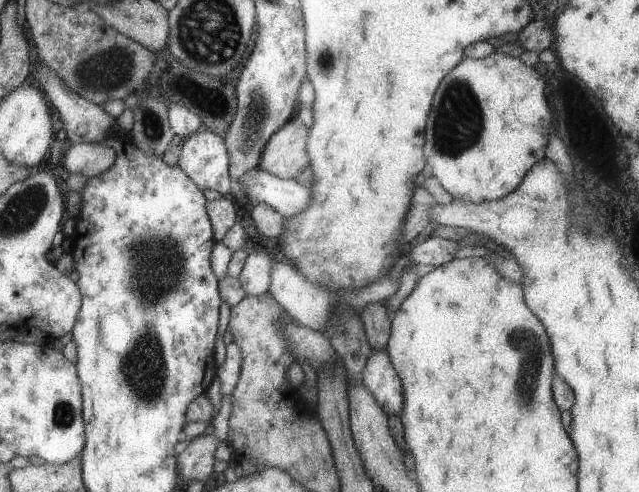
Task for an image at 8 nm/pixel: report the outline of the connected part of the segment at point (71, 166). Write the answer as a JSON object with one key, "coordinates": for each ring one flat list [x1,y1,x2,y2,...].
{"coordinates":[[73,144,62,155,61,161,68,173,80,173,87,178,94,178,114,165,116,158,113,151,96,144]]}

